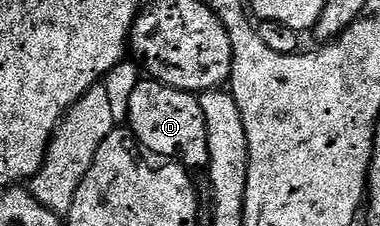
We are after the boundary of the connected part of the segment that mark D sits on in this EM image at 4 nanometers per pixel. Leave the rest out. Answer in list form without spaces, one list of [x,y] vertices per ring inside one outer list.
[[[143,79],[140,85],[132,87],[127,97],[127,121],[131,132],[148,154],[156,153],[156,158],[177,161],[191,171],[202,170],[206,166],[205,115],[201,115],[196,94],[174,89],[160,81]]]

